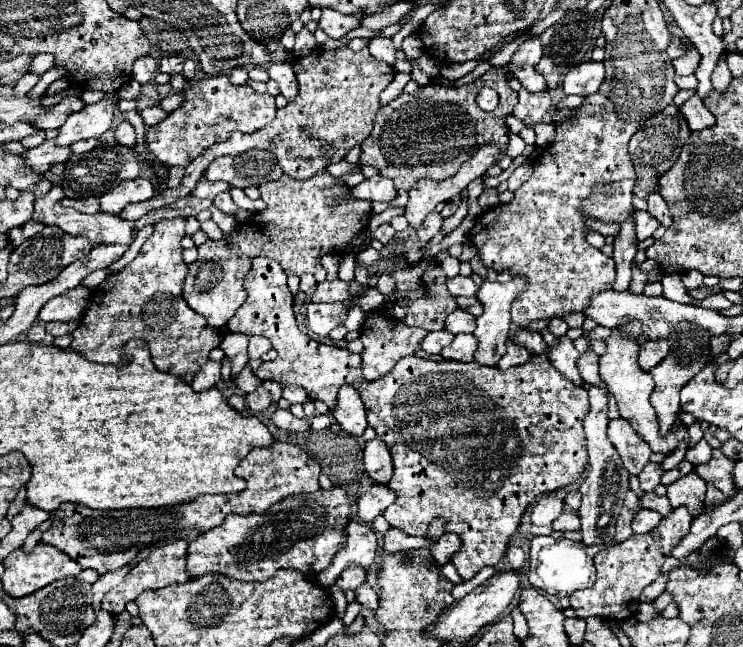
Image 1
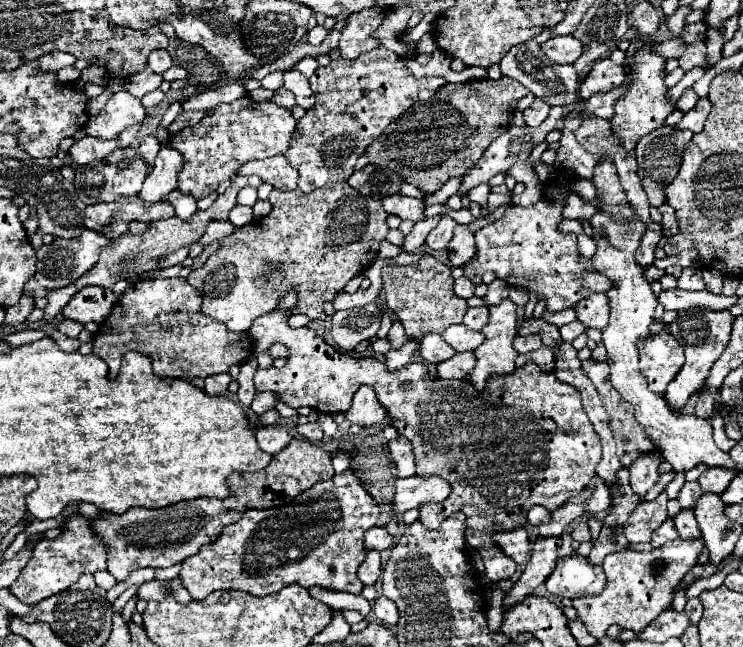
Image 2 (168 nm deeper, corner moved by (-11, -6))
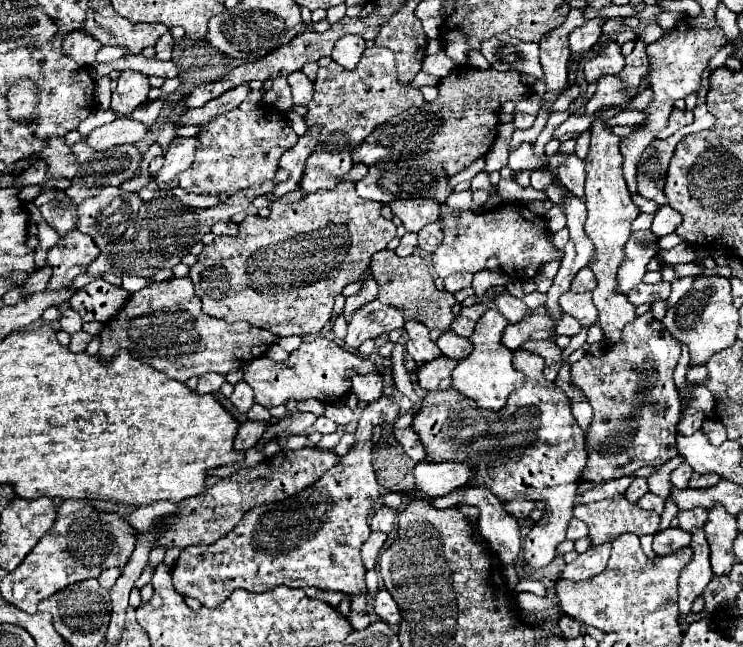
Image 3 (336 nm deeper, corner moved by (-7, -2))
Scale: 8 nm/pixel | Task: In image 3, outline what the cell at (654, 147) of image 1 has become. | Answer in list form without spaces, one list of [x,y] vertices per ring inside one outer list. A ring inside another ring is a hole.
[[[674,137],[666,141],[654,141],[640,159],[638,165],[638,193],[646,199],[656,201],[658,205],[666,205],[664,183],[668,161],[674,151]]]

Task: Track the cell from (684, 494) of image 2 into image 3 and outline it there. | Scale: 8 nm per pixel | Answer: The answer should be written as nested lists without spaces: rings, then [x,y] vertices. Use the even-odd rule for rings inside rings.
[[[692,509],[692,511],[680,511],[678,513],[680,527],[688,533],[692,533],[692,529],[702,529],[706,517],[708,517],[708,513],[704,509]]]

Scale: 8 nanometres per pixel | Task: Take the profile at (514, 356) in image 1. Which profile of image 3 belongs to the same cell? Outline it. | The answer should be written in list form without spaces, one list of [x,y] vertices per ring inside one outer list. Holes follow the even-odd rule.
[[[528,341],[520,349],[542,355],[546,359],[546,367],[544,367],[546,379],[548,381],[556,379],[560,367],[562,367],[562,349],[554,341]]]

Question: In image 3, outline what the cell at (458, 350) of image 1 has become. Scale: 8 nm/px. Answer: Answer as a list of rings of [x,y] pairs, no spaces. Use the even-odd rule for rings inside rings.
[[[436,357],[434,361],[426,363],[420,371],[418,371],[418,385],[426,391],[444,391],[444,389],[450,389],[450,373],[452,369],[456,367],[456,361],[448,361],[446,357]]]

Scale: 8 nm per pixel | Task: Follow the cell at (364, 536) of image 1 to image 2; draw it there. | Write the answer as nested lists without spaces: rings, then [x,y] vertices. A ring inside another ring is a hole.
[[[372,527],[366,531],[364,543],[366,543],[366,551],[378,551],[384,553],[390,547],[392,537],[386,533],[384,527]]]

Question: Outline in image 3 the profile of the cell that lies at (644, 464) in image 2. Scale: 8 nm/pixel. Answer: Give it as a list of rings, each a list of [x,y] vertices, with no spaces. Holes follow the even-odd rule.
[[[634,477],[632,485],[628,487],[628,491],[624,493],[624,497],[630,501],[630,503],[638,503],[640,497],[644,497],[648,493],[648,483],[644,477]]]

